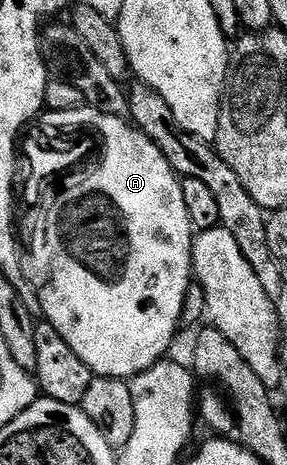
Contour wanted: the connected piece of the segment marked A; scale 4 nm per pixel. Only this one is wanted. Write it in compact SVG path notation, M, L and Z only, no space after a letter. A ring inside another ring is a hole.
M84 105L78 107L76 111L48 111L44 110L42 112L41 118L44 123L50 125L60 125L60 124L73 124L81 123L94 127L99 127L99 131L103 131L103 136L107 137L111 144L111 148L105 153L101 161L102 170L99 170L97 177L92 177L88 182L85 183L84 187L79 187L79 191L75 191L71 195L66 195L65 201L61 205L58 215L55 217L55 224L51 227L51 236L49 237L49 253L51 254L51 278L50 284L47 286L47 289L43 291L43 299L40 303L39 311L41 312L42 318L46 322L53 325L53 329L57 329L57 333L61 333L61 337L65 337L65 341L69 345L69 349L73 349L73 353L77 353L77 357L81 357L81 361L85 361L85 365L89 365L92 376L102 377L105 379L121 379L124 381L129 381L134 375L140 375L145 369L149 369L155 363L160 362L164 358L163 355L171 347L171 342L175 339L175 330L181 327L181 317L182 309L185 305L186 291L193 283L193 272L191 269L191 240L193 238L193 228L191 222L189 221L189 209L185 209L185 197L181 197L181 179L180 176L176 175L175 171L169 165L169 161L165 157L165 153L161 153L161 149L157 149L157 145L153 141L143 138L143 132L136 129L126 118L110 115L109 113L101 113L95 107L90 105ZM119 142L128 143L128 147L124 149Z

